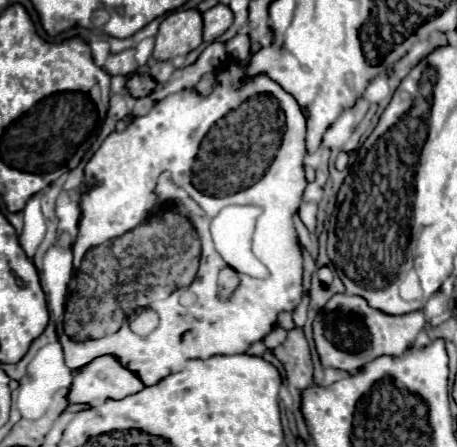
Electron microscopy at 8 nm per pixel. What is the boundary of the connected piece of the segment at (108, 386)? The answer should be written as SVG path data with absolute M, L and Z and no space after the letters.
M98 356L86 366L72 370L72 386L68 402L96 402L96 400L122 400L144 388L142 380L120 364L116 356Z

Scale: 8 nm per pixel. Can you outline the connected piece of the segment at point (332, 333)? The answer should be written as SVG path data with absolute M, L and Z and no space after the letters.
M334 294L314 320L314 342L324 368L340 368L354 374L362 364L382 356L402 356L418 332L424 328L424 312L416 310L404 316L390 316L372 306L360 296Z

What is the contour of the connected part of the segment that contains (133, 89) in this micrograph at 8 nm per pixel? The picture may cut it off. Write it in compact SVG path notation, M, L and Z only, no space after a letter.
M134 74L128 82L128 90L134 98L140 98L140 96L148 96L152 90L156 88L156 80L150 76L150 74Z

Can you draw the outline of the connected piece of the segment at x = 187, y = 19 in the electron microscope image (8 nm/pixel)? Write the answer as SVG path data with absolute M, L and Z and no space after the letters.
M176 10L168 14L158 28L154 60L172 60L184 56L202 44L202 14L192 10Z

